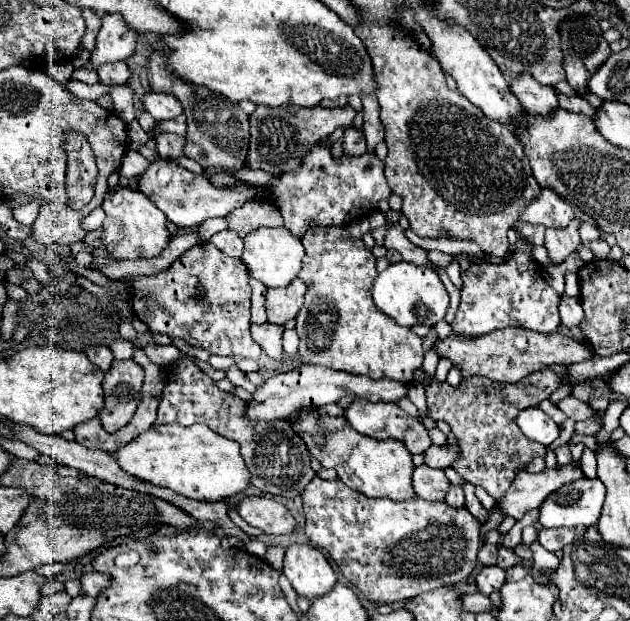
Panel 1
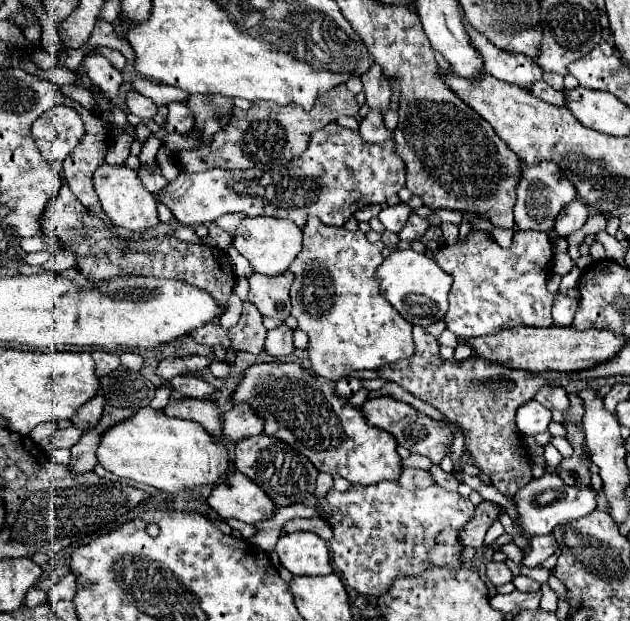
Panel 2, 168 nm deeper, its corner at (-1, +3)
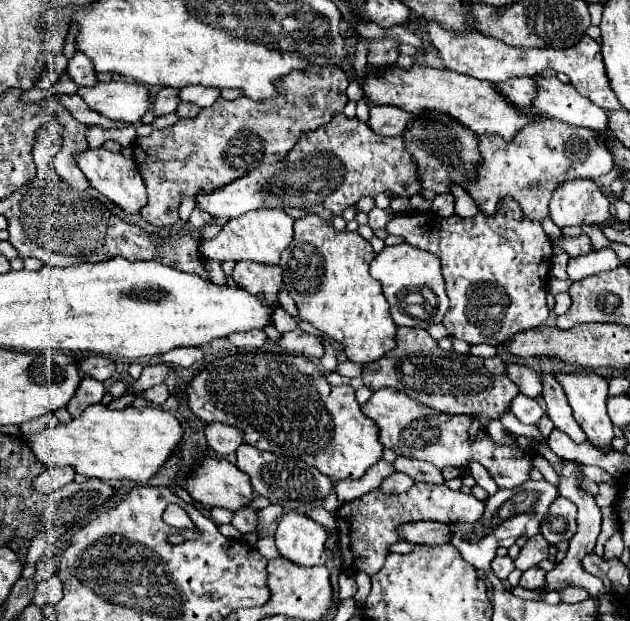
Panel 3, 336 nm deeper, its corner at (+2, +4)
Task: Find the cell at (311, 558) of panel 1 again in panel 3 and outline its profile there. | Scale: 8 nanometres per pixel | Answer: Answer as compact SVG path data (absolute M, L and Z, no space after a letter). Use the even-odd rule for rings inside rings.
M287 512L275 530L275 544L283 558L299 566L325 564L327 530L299 512Z

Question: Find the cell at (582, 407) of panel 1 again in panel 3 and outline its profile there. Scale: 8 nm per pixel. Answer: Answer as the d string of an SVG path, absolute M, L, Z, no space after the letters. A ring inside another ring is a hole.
M505 362L505 368L507 368L509 378L517 382L521 394L529 398L537 398L541 394L541 378L535 374L533 368L523 366L523 364L511 364L511 362Z

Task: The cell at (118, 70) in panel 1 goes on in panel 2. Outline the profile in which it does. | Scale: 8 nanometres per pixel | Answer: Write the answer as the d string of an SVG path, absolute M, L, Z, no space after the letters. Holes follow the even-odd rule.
M92 53L84 57L84 67L88 71L88 77L104 91L108 99L114 99L118 95L118 89L122 85L122 71L116 69L106 57Z

